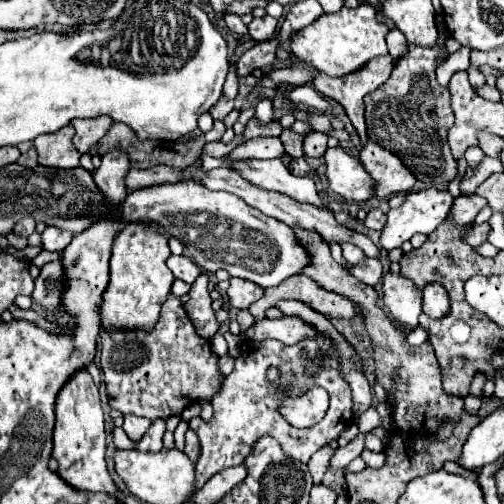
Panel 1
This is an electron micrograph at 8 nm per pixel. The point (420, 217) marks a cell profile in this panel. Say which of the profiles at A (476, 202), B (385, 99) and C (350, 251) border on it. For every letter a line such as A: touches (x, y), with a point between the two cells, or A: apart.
A: touches (450, 208)
B: touches (439, 188)
C: apart

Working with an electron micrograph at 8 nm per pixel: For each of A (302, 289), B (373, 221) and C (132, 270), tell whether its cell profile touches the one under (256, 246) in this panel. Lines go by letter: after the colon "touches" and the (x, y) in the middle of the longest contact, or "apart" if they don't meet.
A: touches (282, 281)
B: apart
C: touches (151, 226)

